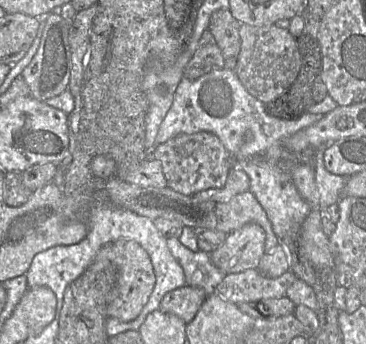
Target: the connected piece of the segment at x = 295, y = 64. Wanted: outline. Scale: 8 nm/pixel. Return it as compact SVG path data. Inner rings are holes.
M241 24L240 30L241 48L238 55L235 73L246 90L255 98L267 104L283 95L295 82L301 70L301 55L297 39L287 29L270 26L250 26Z

